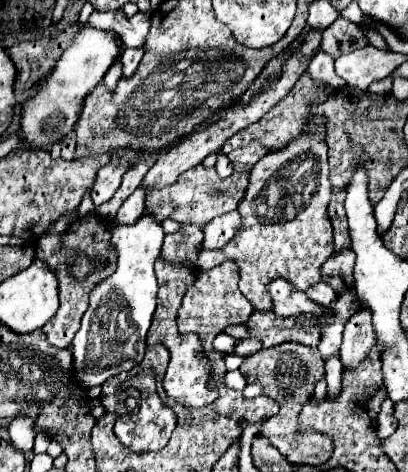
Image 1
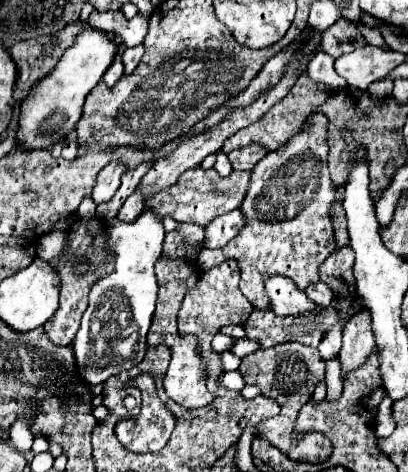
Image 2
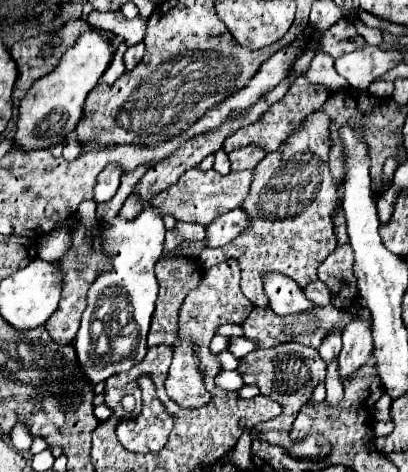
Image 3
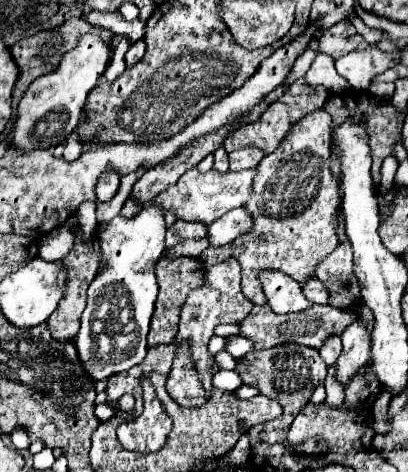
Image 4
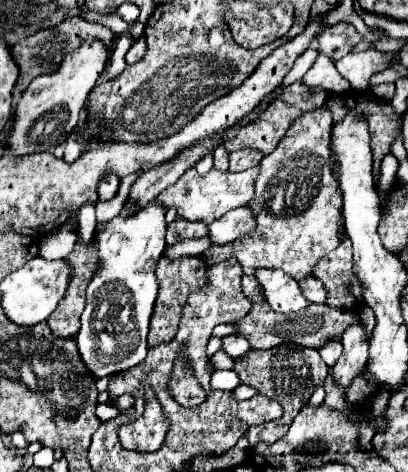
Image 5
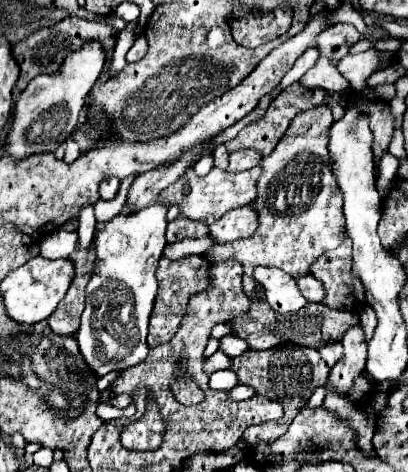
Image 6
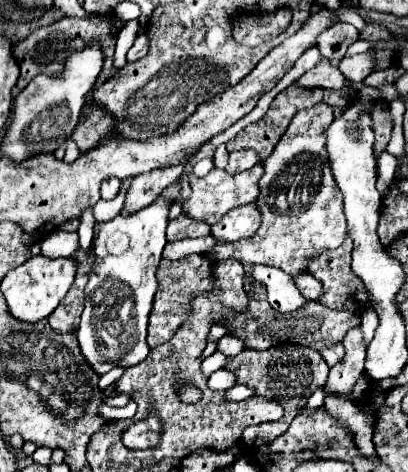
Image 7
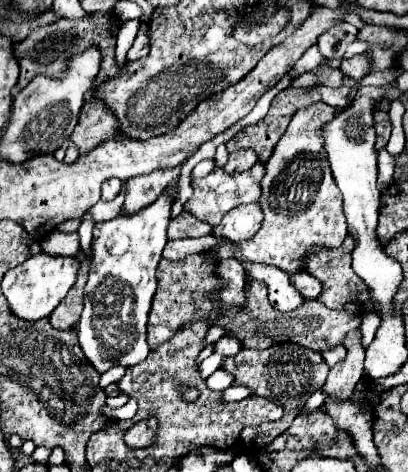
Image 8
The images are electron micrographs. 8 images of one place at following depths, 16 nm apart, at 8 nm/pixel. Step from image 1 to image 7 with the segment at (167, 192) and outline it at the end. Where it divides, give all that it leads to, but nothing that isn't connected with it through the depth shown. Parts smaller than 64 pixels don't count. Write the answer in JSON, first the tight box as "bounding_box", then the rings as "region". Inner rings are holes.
{"bounding_box":[162,164,262,224],"region":[[[256,164],[254,168],[250,170],[244,170],[244,172],[238,172],[238,174],[228,174],[226,170],[220,170],[220,168],[212,168],[208,176],[204,178],[198,178],[194,176],[194,172],[188,174],[188,180],[190,180],[190,188],[192,188],[192,196],[188,196],[186,200],[182,200],[182,186],[176,182],[172,186],[168,186],[164,192],[162,192],[162,198],[168,200],[170,204],[176,204],[180,202],[182,206],[182,214],[194,218],[194,220],[202,220],[206,224],[216,224],[226,212],[230,212],[232,208],[238,208],[238,206],[244,206],[244,204],[250,204],[250,202],[256,202],[256,184],[260,180],[260,172],[262,172],[262,166]]]}

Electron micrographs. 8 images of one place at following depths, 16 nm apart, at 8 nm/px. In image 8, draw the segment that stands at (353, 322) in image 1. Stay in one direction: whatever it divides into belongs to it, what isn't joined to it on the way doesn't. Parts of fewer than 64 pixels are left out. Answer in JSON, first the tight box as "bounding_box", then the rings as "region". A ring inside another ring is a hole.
{"bounding_box":[324,332,364,400],"region":[[[352,332],[352,336],[344,338],[346,358],[330,368],[328,380],[324,384],[324,394],[338,400],[348,400],[352,396],[352,390],[356,382],[364,376],[364,352],[362,346],[362,332]]]}

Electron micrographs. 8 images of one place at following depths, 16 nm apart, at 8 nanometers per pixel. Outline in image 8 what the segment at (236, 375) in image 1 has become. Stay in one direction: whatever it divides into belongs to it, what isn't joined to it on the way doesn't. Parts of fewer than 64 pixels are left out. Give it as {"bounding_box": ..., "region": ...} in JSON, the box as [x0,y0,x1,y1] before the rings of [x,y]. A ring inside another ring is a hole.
{"bounding_box":[208,370,234,390],"region":[[[216,370],[210,378],[208,378],[208,388],[210,390],[226,390],[234,384],[234,378],[230,372],[224,372],[224,370]]]}

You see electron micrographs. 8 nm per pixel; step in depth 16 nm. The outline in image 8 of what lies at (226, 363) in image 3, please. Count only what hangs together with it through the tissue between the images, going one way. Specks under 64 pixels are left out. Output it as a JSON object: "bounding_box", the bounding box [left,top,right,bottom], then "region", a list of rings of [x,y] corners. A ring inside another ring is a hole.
{"bounding_box":[200,353,224,379],"region":[[[213,353],[211,356],[203,360],[200,364],[200,374],[207,379],[213,372],[220,369],[224,363],[224,356]]]}

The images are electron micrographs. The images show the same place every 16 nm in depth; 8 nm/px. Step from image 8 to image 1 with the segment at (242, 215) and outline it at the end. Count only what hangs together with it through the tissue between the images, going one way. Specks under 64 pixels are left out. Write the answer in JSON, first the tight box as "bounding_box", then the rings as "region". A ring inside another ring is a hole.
{"bounding_box":[202,210,240,250],"region":[[[234,210],[234,212],[228,212],[224,216],[216,216],[202,230],[204,230],[202,248],[218,250],[224,244],[228,244],[232,240],[232,236],[236,236],[236,232],[240,230],[240,214]]]}

